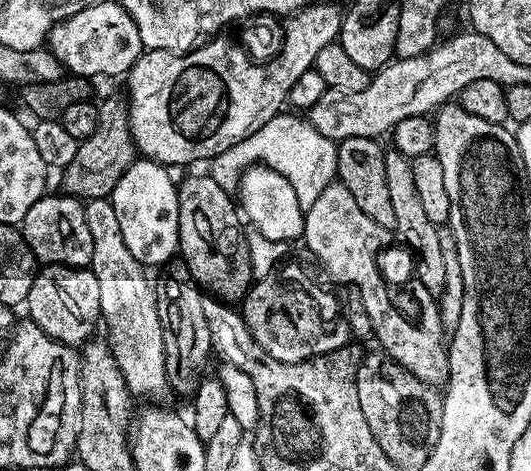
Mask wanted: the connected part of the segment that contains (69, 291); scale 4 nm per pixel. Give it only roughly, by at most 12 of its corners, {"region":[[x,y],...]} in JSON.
{"region":[[89,267],[38,270],[24,306],[55,341],[76,348],[101,319]]}

